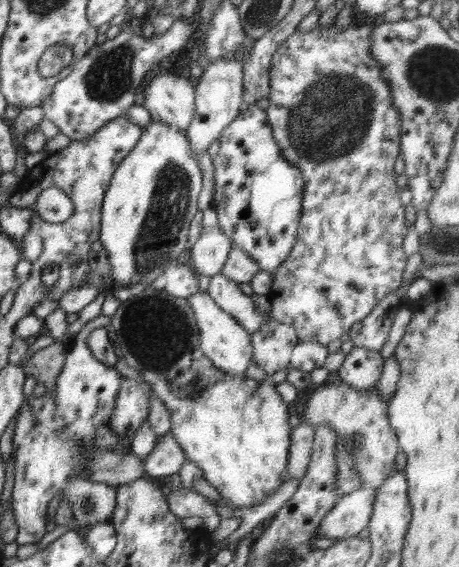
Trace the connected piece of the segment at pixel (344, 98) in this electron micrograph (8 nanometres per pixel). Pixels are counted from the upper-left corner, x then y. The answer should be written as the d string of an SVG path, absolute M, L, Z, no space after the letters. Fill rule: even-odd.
M356 18L345 31L338 30L334 24L325 28L317 24L307 31L296 29L271 57L269 71L271 92L267 97L269 106L265 111L268 123L270 123L274 139L285 160L294 164L301 171L305 180L301 203L302 213L294 247L290 250L286 261L283 261L277 271L272 273L273 282L266 296L270 300L271 317L280 324L294 328L299 343L318 342L318 344L326 346L332 341L340 339L344 334L349 334L354 324L367 317L381 299L400 286L404 267L406 267L407 256L404 254L402 242L411 227L406 225L405 206L400 201L400 191L395 182L397 176L394 172L394 163L400 154L402 114L397 110L397 107L394 107L390 84L386 83L381 76L381 65L377 64L370 53L374 28L374 25L363 25L360 18Z

